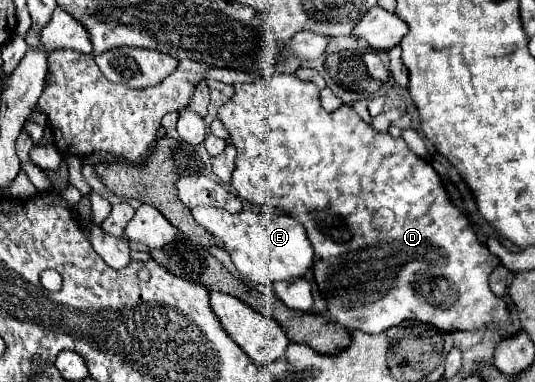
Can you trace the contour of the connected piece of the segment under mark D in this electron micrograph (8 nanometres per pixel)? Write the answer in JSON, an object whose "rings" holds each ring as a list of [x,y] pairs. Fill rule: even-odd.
{"rings":[[[272,75],[270,79],[256,79],[252,83],[238,83],[234,85],[234,95],[226,105],[218,109],[218,119],[224,123],[224,127],[230,133],[230,143],[236,147],[236,167],[232,173],[230,185],[236,189],[240,199],[246,199],[256,205],[268,205],[268,207],[280,207],[286,211],[290,217],[296,217],[308,233],[308,239],[314,247],[314,279],[316,285],[328,305],[328,313],[334,323],[342,325],[344,329],[350,331],[364,331],[370,335],[384,333],[394,325],[400,325],[402,321],[426,321],[442,331],[490,331],[498,327],[506,327],[510,323],[510,305],[504,297],[496,297],[488,285],[490,273],[494,271],[496,265],[500,265],[500,259],[488,251],[484,243],[478,241],[468,217],[454,207],[454,203],[448,197],[448,191],[434,171],[430,163],[420,159],[416,153],[410,151],[410,147],[404,143],[402,137],[392,137],[390,133],[376,131],[372,125],[360,119],[360,115],[350,107],[342,105],[340,109],[328,113],[320,105],[320,89],[314,83],[300,81],[296,75]],[[364,253],[364,267],[346,267],[350,261],[358,261],[358,255]]]}

